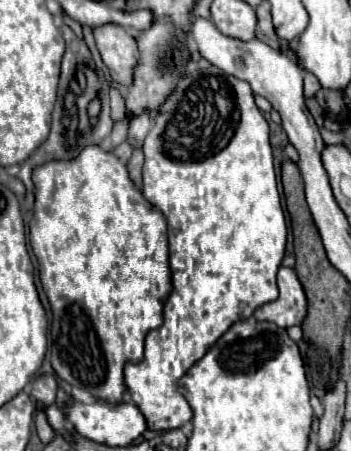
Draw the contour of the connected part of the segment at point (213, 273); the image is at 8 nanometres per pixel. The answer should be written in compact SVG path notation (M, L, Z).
M211 66L205 72L191 72L187 74L179 84L177 90L169 96L169 102L155 114L153 118L153 128L149 136L145 138L143 144L143 154L145 154L145 164L143 164L143 196L145 200L159 210L167 218L167 234L169 234L169 256L171 256L171 272L173 272L173 292L169 294L165 302L165 320L157 330L151 330L145 340L145 356L139 364L127 364L125 366L125 384L127 390L133 398L133 402L141 408L141 412L147 418L147 426L153 430L171 430L171 428L181 428L185 422L193 418L193 410L179 392L179 378L197 362L205 356L205 352L237 322L251 318L253 312L267 304L273 302L279 292L277 292L277 270L281 266L281 260L285 256L287 241L287 224L283 208L281 208L281 198L277 192L277 178L275 178L275 166L273 166L273 150L269 144L269 124L263 116L263 112L255 104L253 90L249 88L247 82L225 74L223 70Z

